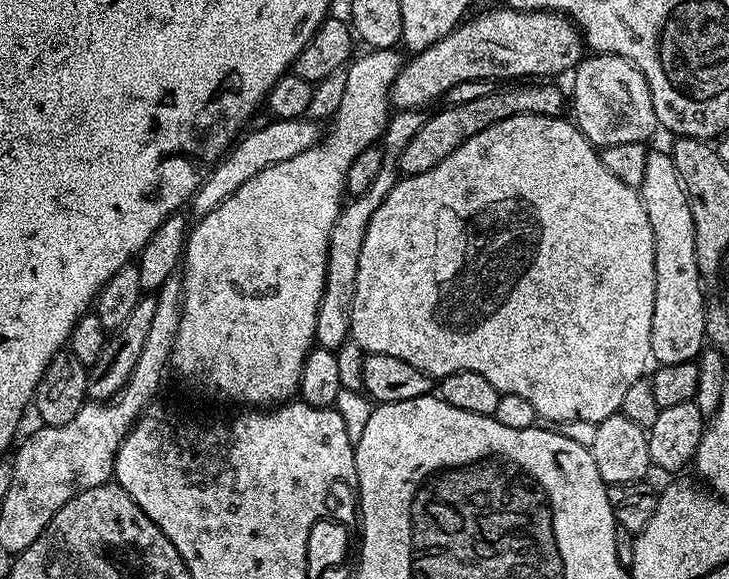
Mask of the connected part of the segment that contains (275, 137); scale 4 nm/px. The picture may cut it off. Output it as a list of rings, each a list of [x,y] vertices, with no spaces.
[[[301,118],[299,120],[277,120],[273,119],[272,124],[264,124],[261,128],[256,128],[252,133],[241,135],[229,147],[226,155],[205,175],[204,185],[198,189],[196,195],[190,201],[190,208],[196,211],[197,217],[205,216],[210,210],[214,210],[242,182],[250,182],[254,174],[266,170],[266,166],[274,166],[278,162],[286,162],[286,158],[294,158],[294,154],[302,154],[310,146],[314,146],[320,139],[321,129],[316,129],[311,124],[311,119]]]

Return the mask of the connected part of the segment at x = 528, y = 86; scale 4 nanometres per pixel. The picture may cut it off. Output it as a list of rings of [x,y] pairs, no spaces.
[[[516,82],[511,86],[497,87],[490,94],[482,94],[482,98],[474,98],[471,102],[461,104],[448,104],[441,112],[436,112],[433,116],[429,115],[425,119],[422,130],[410,138],[406,145],[406,150],[402,150],[400,155],[400,170],[404,176],[422,174],[442,158],[454,154],[462,142],[474,138],[474,134],[482,134],[494,122],[502,122],[506,118],[520,116],[523,112],[538,114],[539,116],[558,116],[563,117],[566,112],[566,92],[560,88],[555,88],[552,82]]]

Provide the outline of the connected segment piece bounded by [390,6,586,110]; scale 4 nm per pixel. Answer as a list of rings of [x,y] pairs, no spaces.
[[[501,6],[496,8],[493,12],[484,12],[481,16],[473,15],[471,18],[465,19],[455,28],[450,34],[446,34],[446,38],[442,38],[438,42],[434,42],[426,50],[415,53],[405,63],[404,67],[400,69],[398,78],[394,78],[392,83],[392,95],[390,97],[390,104],[393,109],[401,110],[404,108],[419,108],[421,110],[427,109],[427,104],[432,104],[436,99],[447,97],[451,88],[458,82],[470,82],[471,80],[490,80],[493,82],[514,82],[523,78],[556,78],[552,76],[560,76],[571,73],[576,65],[584,59],[586,55],[586,45],[583,36],[580,35],[579,28],[572,23],[566,16],[561,16],[559,12],[519,12],[517,8],[510,8]]]

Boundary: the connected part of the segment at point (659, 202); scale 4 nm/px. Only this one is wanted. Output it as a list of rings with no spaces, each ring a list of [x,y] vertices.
[[[649,151],[646,172],[639,186],[640,201],[646,206],[656,247],[654,318],[650,326],[652,360],[657,365],[693,362],[705,347],[704,310],[706,288],[700,279],[696,257],[696,231],[692,207],[680,184],[678,170],[667,151]]]

